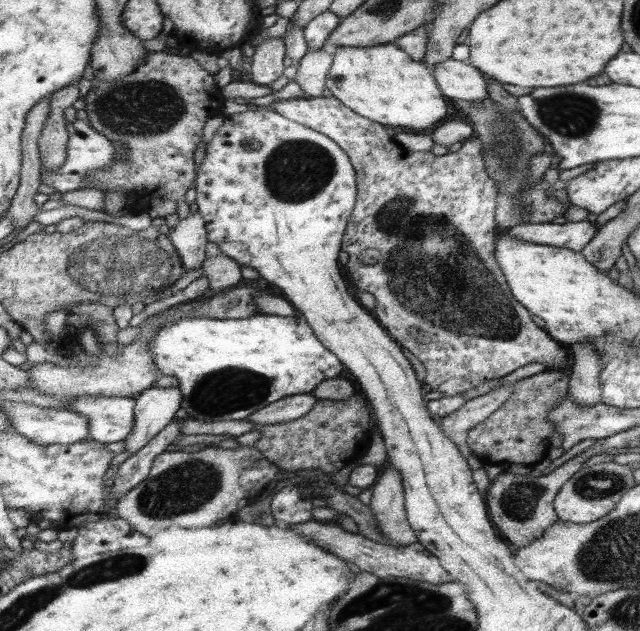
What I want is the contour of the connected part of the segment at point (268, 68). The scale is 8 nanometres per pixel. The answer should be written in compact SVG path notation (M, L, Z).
M267 39L255 47L255 53L249 59L251 67L247 69L247 73L251 75L253 83L269 85L271 81L283 75L285 69L283 59L285 59L283 39Z

